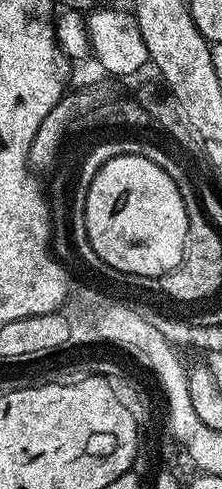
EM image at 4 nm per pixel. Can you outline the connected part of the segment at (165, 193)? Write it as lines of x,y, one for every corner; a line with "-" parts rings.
119,155
103,163
85,193
87,239
103,265
160,279
181,262
187,239
187,211
179,187
163,167
139,155

